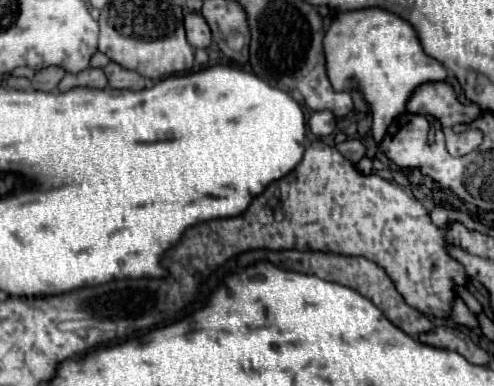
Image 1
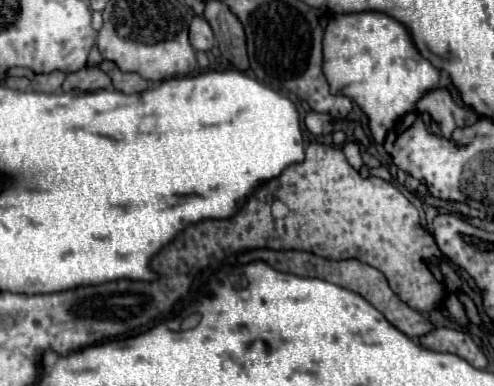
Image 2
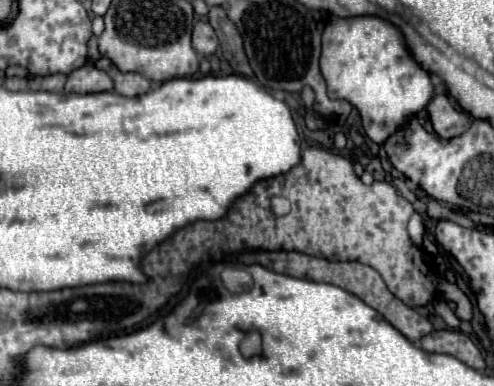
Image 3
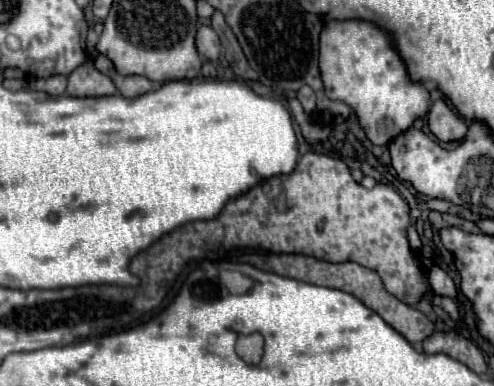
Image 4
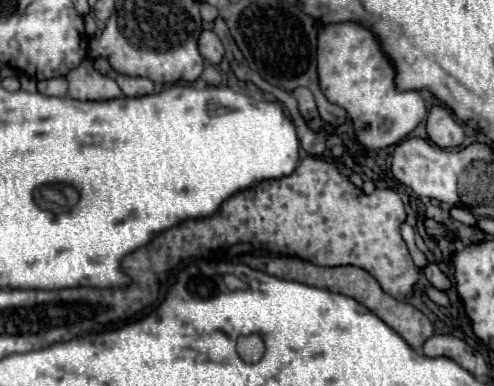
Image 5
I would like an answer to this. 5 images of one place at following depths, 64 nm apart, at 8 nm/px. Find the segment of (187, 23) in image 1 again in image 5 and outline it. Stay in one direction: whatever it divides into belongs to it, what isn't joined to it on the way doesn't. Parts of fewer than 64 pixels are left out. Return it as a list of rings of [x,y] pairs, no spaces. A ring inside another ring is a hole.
[[[204,30],[204,32],[200,34],[198,50],[200,50],[200,54],[202,54],[210,64],[220,64],[222,56],[224,56],[222,42],[220,42],[220,38],[218,38],[212,30]]]

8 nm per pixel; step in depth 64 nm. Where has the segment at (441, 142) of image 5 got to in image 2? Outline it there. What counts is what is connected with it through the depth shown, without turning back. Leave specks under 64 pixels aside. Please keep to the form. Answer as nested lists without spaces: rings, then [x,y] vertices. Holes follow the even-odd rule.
[[[434,88],[434,90],[426,92],[416,102],[416,110],[428,112],[432,116],[432,120],[438,122],[444,138],[450,138],[454,128],[468,126],[478,120],[478,114],[472,108],[458,106],[446,88]]]

